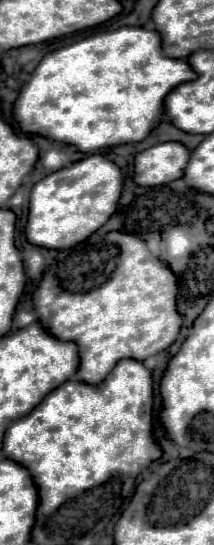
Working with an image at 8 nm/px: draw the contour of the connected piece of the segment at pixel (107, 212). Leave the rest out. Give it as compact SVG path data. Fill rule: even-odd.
M90 155L70 167L50 173L30 193L26 237L32 245L66 249L82 243L98 231L118 209L122 195L122 171L104 155Z

